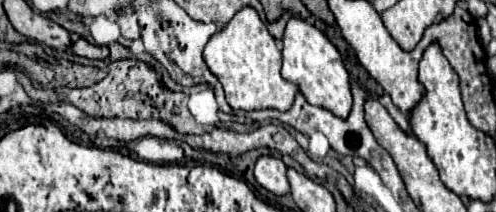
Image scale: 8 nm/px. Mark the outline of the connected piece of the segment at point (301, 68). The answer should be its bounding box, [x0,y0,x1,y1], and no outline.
[283,16,351,118]

